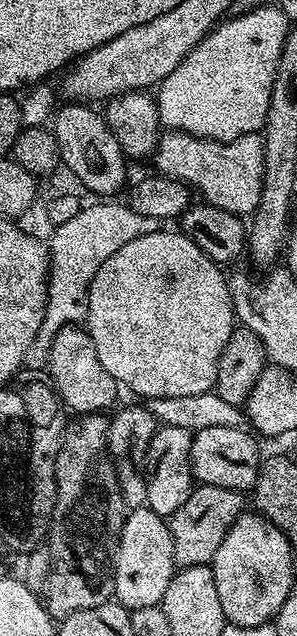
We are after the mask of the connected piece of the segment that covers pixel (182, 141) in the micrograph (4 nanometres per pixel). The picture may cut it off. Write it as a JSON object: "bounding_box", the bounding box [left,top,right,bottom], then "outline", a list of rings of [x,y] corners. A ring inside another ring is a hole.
{"bounding_box":[153,130,263,216],"outline":[[[171,130],[160,137],[158,147],[153,155],[154,169],[164,178],[175,178],[185,183],[204,203],[216,206],[230,214],[250,216],[255,213],[261,200],[263,188],[263,136],[262,133],[243,134],[232,142],[218,142],[212,138],[198,138],[184,130]]]}

